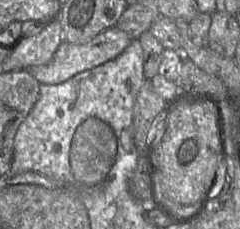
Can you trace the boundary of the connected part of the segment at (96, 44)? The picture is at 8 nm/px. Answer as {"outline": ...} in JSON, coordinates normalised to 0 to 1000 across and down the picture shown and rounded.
{"outline":[[[479,114],[425,135],[354,192],[325,197],[254,183],[217,258],[196,279],[138,288],[113,306],[167,367],[246,367],[338,314],[479,258],[538,201],[546,179],[550,166],[525,140]]]}

